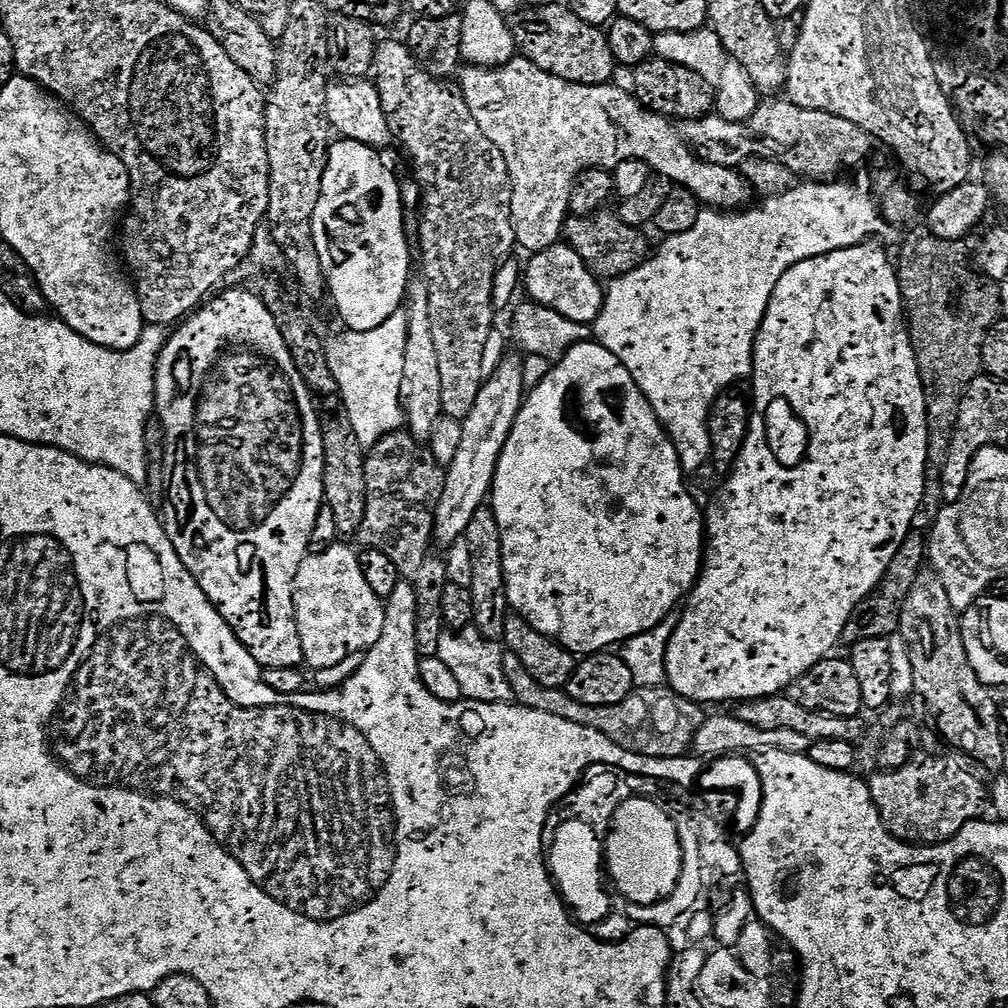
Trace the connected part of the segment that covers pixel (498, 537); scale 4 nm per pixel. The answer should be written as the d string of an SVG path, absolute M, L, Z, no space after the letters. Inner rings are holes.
M485 506L477 510L474 518L470 518L470 526L466 526L463 536L469 543L471 565L474 568L472 597L474 598L474 618L472 623L487 640L503 641L504 617L509 615L508 595L504 589L504 571L502 570L502 534L498 530L498 522L494 518L491 507Z

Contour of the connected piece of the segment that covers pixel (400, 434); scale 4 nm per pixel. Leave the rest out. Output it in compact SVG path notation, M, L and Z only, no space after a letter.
M407 430L391 432L389 436L383 436L376 445L367 449L364 457L366 514L362 518L358 540L361 540L364 548L373 548L386 554L386 558L390 558L390 562L394 562L394 566L398 566L401 581L407 582L416 592L414 638L416 639L416 650L424 658L440 655L440 639L446 630L442 618L442 590L449 584L447 566L440 556L439 558L432 556L434 514L438 506L438 498L444 489L445 471L445 465L437 462L432 456L431 447L416 440Z

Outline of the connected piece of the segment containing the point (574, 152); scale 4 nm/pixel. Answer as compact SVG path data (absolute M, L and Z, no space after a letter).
M513 58L500 68L468 66L459 73L459 78L459 91L464 93L464 101L466 106L470 106L470 114L474 114L474 122L482 126L486 138L490 138L490 142L502 150L502 158L506 158L516 243L521 249L524 247L528 254L544 252L561 239L564 222L570 215L570 186L574 186L574 178L588 168L611 170L627 160L641 160L648 164L657 177L690 190L701 205L709 209L740 210L749 203L750 189L737 169L714 166L701 160L686 143L681 129L669 117L645 108L631 91L623 92L615 88L615 83L566 82L551 76L546 70L538 70L534 62L523 58Z

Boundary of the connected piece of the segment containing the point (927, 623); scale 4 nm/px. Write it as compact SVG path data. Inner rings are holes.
M922 570L918 578L914 578L914 586L910 586L910 594L906 594L906 606L902 606L902 618L898 635L908 644L910 666L914 666L914 696L932 715L938 731L944 735L948 744L953 744L960 752L965 752L976 764L981 764L988 772L1000 774L1004 768L1004 740L1000 726L1000 708L991 696L989 689L974 674L974 666L970 666L970 658L966 658L966 646L962 642L962 634L950 597L942 586L942 578L937 572Z

